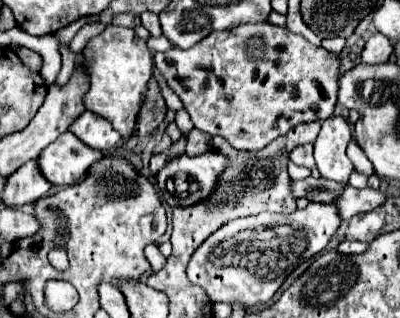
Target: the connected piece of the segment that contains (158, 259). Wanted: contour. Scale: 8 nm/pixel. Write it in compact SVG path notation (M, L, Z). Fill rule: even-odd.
M155 244L147 246L144 250L144 254L154 272L161 270L166 263L166 258L160 253L158 246Z

